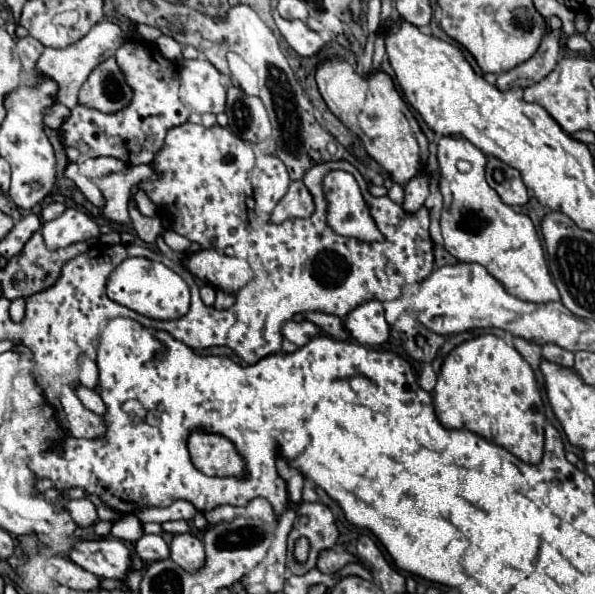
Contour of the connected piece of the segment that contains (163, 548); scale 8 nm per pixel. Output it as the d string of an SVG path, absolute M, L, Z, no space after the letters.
M143 535L135 543L135 555L139 555L143 561L169 559L169 543L161 535Z

